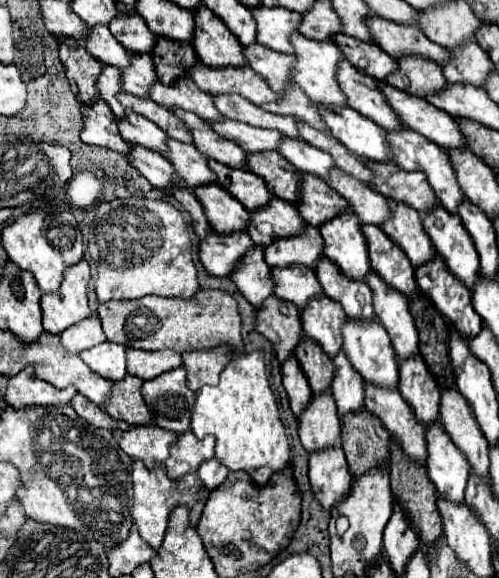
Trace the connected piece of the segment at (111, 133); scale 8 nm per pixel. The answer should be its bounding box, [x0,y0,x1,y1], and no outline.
[80,100,130,156]

